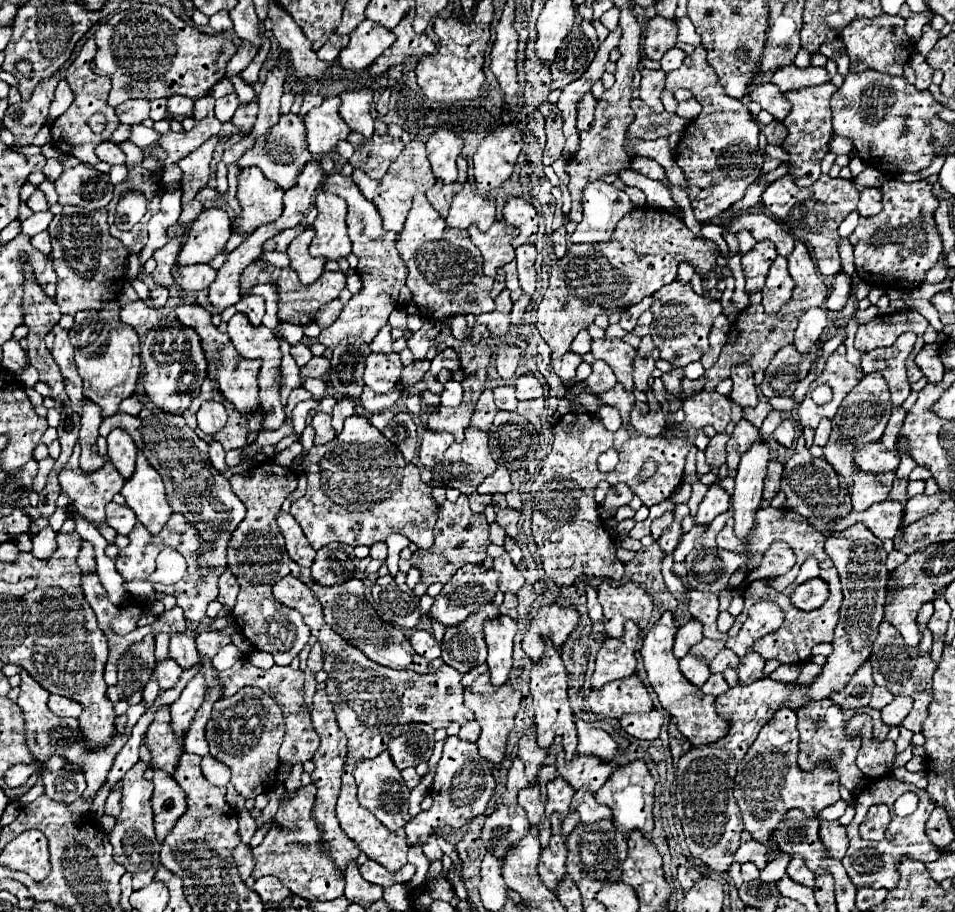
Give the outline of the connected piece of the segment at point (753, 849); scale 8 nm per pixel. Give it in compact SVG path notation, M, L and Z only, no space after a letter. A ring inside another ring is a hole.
M754 840L742 842L740 848L738 848L738 852L736 852L736 862L738 862L738 864L752 862L752 864L756 864L756 866L762 870L762 868L766 868L766 864L770 862L770 860L768 860L768 850L766 850L762 844L754 842Z

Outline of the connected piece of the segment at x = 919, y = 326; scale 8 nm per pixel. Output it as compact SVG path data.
M916 310L876 316L872 322L858 328L854 344L858 350L874 350L876 346L882 346L882 344L894 344L902 332L914 330L918 334L918 342L906 360L906 368L908 368L908 382L918 382L922 378L922 372L914 364L914 358L924 346L922 336L924 336L926 328L928 328L928 320L924 316L920 316Z

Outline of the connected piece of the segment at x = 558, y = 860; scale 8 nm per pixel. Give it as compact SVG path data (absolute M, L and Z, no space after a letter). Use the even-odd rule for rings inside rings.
M552 818L552 836L546 848L540 850L540 878L544 882L544 886L548 886L550 890L556 890L556 884L566 876L566 844L564 838L560 834L560 818L554 820Z

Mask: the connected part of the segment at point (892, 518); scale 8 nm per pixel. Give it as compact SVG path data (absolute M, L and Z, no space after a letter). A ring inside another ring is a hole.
M884 500L878 504L872 504L864 512L850 512L846 518L839 518L830 524L836 531L846 530L848 526L862 522L874 536L880 540L894 538L900 524L902 524L902 504L896 500Z

